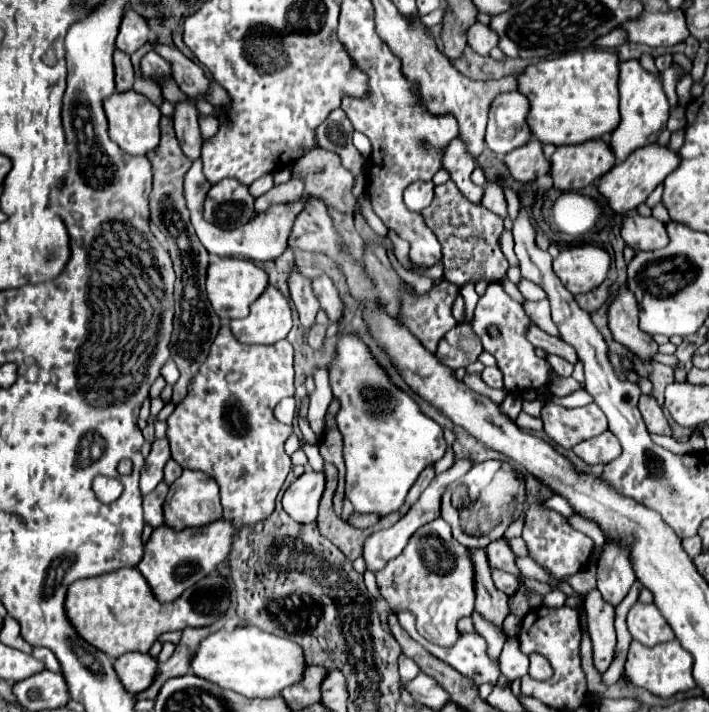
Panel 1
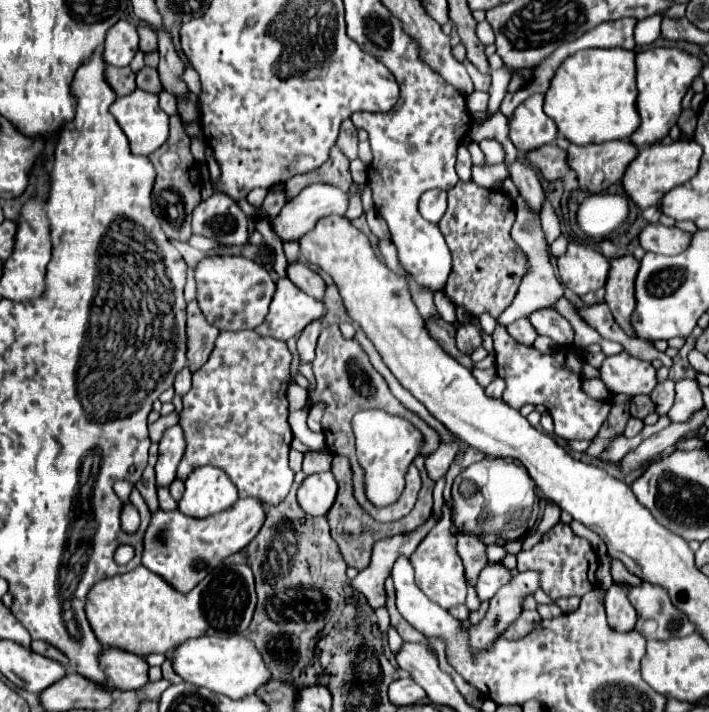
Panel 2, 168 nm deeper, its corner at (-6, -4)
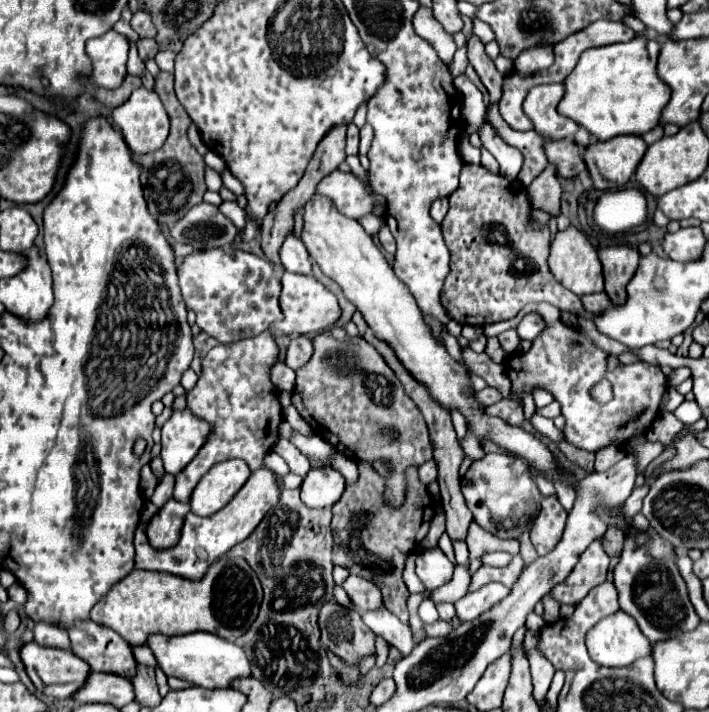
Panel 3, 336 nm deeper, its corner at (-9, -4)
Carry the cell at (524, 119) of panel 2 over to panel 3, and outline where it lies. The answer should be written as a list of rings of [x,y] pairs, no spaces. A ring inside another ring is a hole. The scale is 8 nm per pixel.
[[[542,84],[534,86],[526,100],[524,100],[524,112],[534,122],[534,130],[538,130],[544,136],[550,136],[552,140],[562,138],[574,138],[578,132],[578,124],[574,120],[568,120],[566,116],[558,114],[558,102],[564,96],[564,84]]]

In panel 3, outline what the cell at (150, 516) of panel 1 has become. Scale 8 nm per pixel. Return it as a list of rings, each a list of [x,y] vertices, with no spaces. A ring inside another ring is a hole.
[[[164,474],[164,478],[158,482],[158,486],[156,486],[150,502],[160,508],[162,504],[166,504],[172,498],[172,490],[174,490],[174,476]]]

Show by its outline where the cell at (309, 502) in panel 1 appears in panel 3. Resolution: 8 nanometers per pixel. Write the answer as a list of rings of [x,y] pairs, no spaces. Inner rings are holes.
[[[314,468],[304,476],[302,502],[308,508],[332,508],[344,492],[344,476],[334,468]]]

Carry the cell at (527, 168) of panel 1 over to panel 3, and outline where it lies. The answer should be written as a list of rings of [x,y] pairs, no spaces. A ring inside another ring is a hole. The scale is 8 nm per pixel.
[[[572,138],[550,140],[550,142],[546,142],[544,150],[546,150],[548,162],[558,166],[558,174],[562,178],[574,178],[586,170],[586,164],[582,158],[582,148]]]

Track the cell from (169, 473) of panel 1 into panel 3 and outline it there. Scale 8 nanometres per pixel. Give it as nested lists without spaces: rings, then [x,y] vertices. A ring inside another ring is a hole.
[[[168,500],[162,508],[158,508],[158,512],[146,524],[146,536],[150,544],[156,548],[174,546],[180,538],[180,528],[188,510],[188,504],[176,500]]]

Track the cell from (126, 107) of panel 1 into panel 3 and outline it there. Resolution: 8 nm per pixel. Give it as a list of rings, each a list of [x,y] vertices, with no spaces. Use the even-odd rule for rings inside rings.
[[[138,88],[132,92],[132,96],[122,104],[118,106],[114,112],[112,112],[112,118],[114,118],[114,126],[122,132],[124,136],[124,142],[128,144],[128,148],[136,154],[144,154],[144,152],[154,152],[158,150],[164,140],[168,138],[168,128],[170,128],[170,120],[168,120],[168,114],[160,102],[160,98],[156,96],[156,92],[152,90],[146,90],[146,88]]]

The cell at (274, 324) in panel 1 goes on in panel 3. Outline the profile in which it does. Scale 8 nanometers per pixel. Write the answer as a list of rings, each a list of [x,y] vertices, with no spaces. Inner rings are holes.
[[[284,274],[282,276],[282,294],[280,294],[280,308],[284,312],[284,320],[276,322],[274,328],[280,332],[292,336],[292,334],[316,334],[324,328],[330,328],[340,318],[342,310],[338,304],[338,298],[324,288],[314,276],[302,276],[302,274]]]

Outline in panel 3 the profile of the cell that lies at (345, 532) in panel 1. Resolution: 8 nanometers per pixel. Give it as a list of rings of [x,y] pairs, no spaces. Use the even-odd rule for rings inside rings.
[[[360,462],[360,480],[346,488],[344,496],[332,506],[332,562],[374,582],[382,592],[382,602],[394,612],[404,624],[408,624],[408,588],[402,580],[404,560],[414,552],[424,536],[428,534],[430,522],[434,518],[434,498],[428,494],[426,486],[418,478],[418,466],[408,468],[406,480],[406,500],[400,508],[388,508],[382,500],[384,480],[372,470],[368,462]]]

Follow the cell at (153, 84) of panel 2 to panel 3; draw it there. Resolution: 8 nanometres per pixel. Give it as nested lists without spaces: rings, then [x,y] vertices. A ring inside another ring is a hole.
[[[129,40],[129,56],[128,56],[128,74],[136,74],[140,76],[144,72],[144,62],[140,60],[138,56],[138,50],[136,50],[136,44]]]

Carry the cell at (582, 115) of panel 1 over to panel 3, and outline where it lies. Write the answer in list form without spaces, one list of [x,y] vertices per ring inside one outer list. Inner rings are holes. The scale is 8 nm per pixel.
[[[634,36],[634,40],[628,42],[586,50],[574,72],[564,80],[566,94],[558,112],[576,120],[594,140],[610,140],[620,134],[642,136],[656,128],[660,112],[670,100],[670,88],[656,72],[658,52],[660,42],[648,40],[646,36]]]

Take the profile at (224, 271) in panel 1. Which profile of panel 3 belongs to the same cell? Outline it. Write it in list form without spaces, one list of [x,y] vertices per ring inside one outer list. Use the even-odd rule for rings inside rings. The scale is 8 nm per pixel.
[[[210,248],[192,252],[178,266],[178,286],[182,290],[182,298],[188,310],[196,312],[196,324],[202,332],[216,338],[222,344],[230,344],[236,340],[252,338],[264,330],[268,330],[274,322],[282,320],[278,296],[280,296],[280,280],[274,276],[274,268],[268,260],[258,258],[250,252],[236,248]]]

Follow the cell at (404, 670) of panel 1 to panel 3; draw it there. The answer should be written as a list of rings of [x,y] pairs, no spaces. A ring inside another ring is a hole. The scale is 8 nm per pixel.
[[[350,574],[344,580],[342,588],[346,590],[350,602],[360,610],[372,610],[372,608],[378,608],[382,604],[380,588],[376,588],[376,584],[370,584],[361,576]]]

